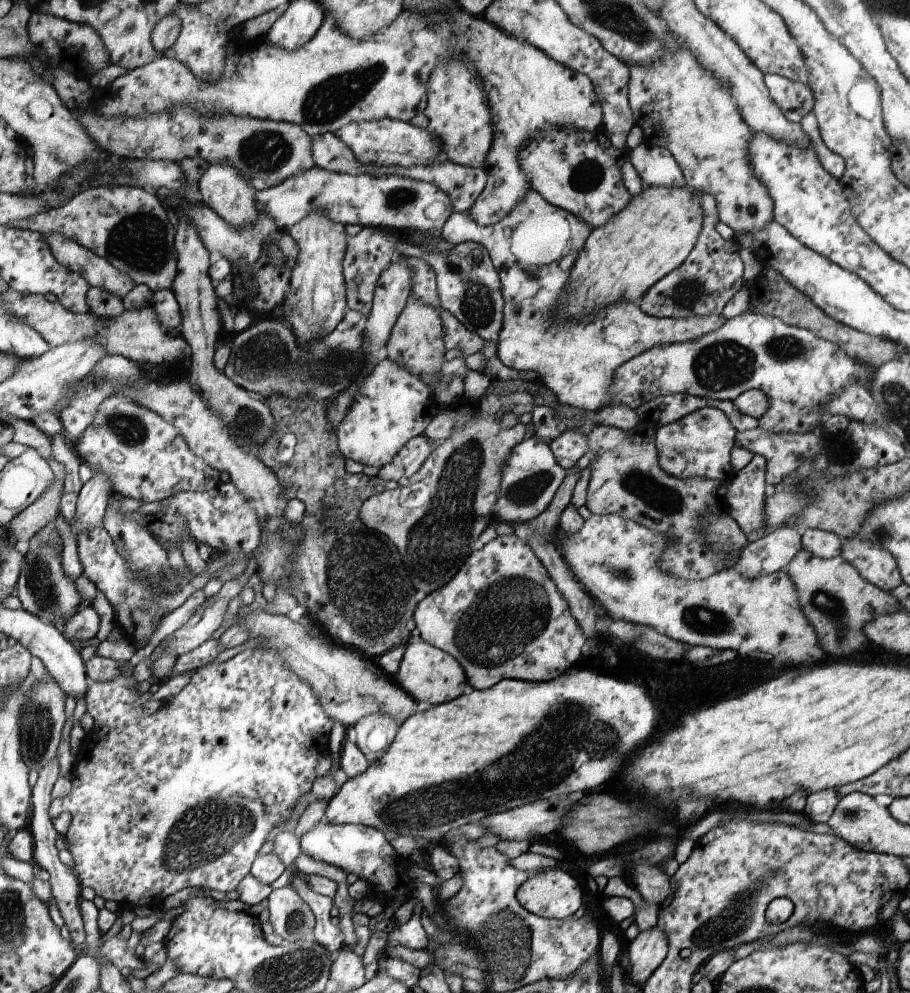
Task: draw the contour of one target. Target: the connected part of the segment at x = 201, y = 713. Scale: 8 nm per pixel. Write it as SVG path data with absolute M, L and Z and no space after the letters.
M244 648L242 652L238 652L226 662L209 663L192 674L189 684L174 696L171 704L163 704L156 712L150 712L147 706L138 704L140 695L137 685L138 681L134 678L134 666L126 662L119 666L119 673L112 680L93 682L86 688L87 712L94 719L94 726L86 734L81 747L75 754L74 766L69 777L72 790L64 798L52 800L49 807L49 816L52 819L59 817L63 812L68 812L72 816L72 822L64 838L72 854L75 874L80 880L80 885L82 888L94 889L96 896L103 897L105 902L114 901L122 908L132 909L142 905L158 907L158 902L162 902L170 894L189 887L225 893L234 891L251 873L251 868L258 859L260 849L267 842L270 832L282 822L287 822L298 800L311 791L312 784L315 784L314 778L316 778L316 754L318 756L325 754L322 746L328 746L331 739L330 730L333 730L334 724L328 718L327 712L322 710L320 702L316 704L312 686L307 681L300 680L296 672L288 668L287 661L280 656L276 648Z

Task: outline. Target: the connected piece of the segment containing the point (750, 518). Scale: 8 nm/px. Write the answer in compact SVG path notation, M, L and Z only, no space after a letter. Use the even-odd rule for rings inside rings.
M755 454L755 458L728 483L726 497L729 516L747 534L747 544L766 536L766 462Z

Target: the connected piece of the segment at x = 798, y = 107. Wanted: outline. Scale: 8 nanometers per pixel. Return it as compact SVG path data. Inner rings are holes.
M774 73L766 75L766 84L775 104L786 114L787 120L800 123L806 114L813 111L815 99L806 84L792 82Z

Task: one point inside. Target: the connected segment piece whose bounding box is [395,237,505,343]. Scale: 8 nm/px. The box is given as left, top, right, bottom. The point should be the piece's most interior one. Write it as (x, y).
(469, 287)

